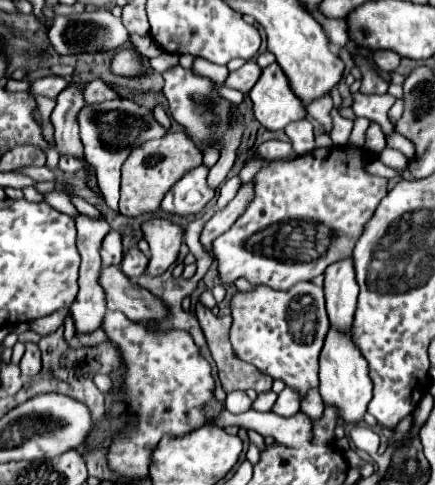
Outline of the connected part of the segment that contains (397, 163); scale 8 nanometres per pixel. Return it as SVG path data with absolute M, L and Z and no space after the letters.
M385 148L381 154L379 154L379 160L391 168L397 168L397 170L405 170L407 166L407 158L399 152L399 150L393 150L393 148Z

